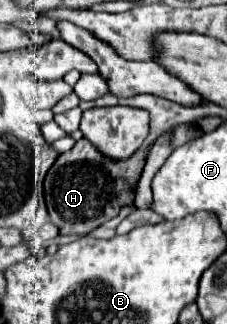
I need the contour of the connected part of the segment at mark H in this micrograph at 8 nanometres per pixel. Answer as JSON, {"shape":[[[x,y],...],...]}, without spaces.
{"shape":[[[81,138],[77,144],[61,154],[53,168],[45,176],[45,202],[51,222],[59,228],[59,236],[87,236],[97,226],[115,218],[125,202],[127,208],[133,208],[133,186],[137,184],[141,170],[145,166],[147,148],[137,150],[127,160],[111,160],[97,152],[97,148]]]}

